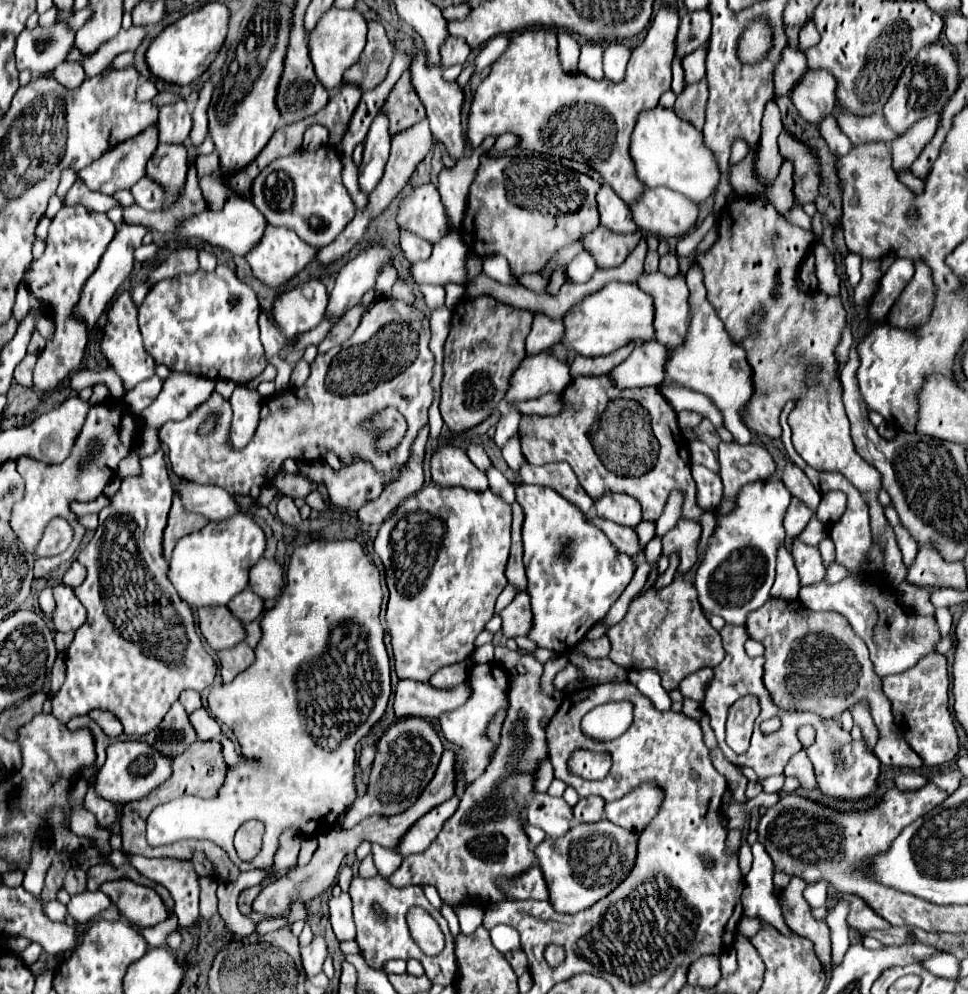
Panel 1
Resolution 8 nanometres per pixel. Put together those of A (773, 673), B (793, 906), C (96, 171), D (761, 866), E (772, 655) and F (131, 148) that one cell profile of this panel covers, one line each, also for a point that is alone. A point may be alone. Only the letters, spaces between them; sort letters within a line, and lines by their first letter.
A E
B
C F
D

